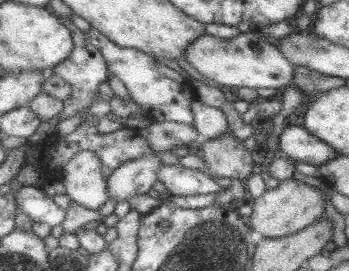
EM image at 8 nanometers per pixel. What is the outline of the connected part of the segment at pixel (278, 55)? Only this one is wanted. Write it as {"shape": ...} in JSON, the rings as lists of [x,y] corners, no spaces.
{"shape":[[[262,31],[242,32],[237,38],[231,40],[205,33],[191,42],[188,49],[184,50],[184,56],[204,78],[209,78],[224,87],[276,90],[292,87],[293,84],[295,66],[288,61],[278,46],[263,40]]]}

